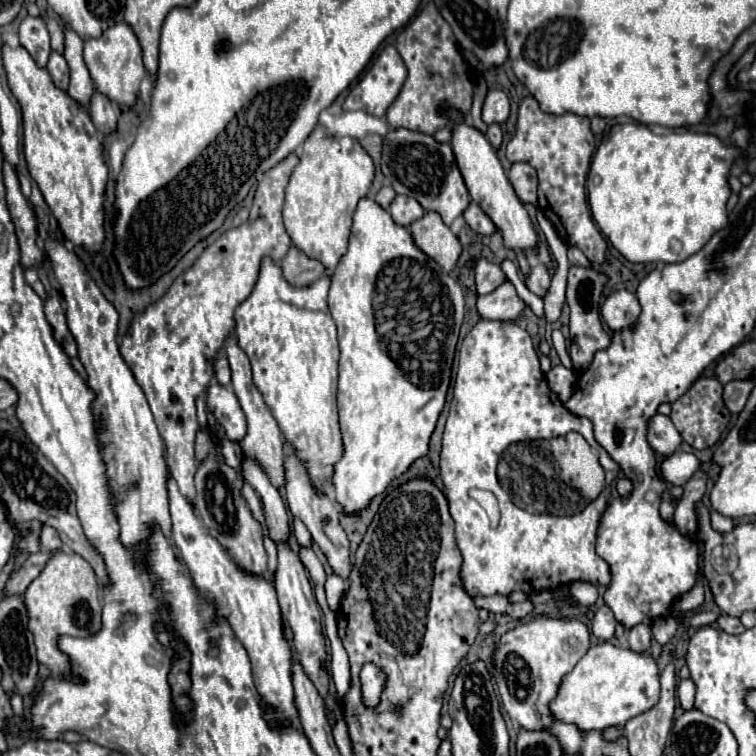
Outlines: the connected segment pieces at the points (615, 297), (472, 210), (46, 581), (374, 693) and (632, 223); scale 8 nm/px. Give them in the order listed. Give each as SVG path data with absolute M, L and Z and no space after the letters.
M617 290L609 294L601 308L601 316L611 330L623 330L631 326L639 318L639 314L641 314L639 300L635 294L627 290Z
M469 204L469 208L467 208L467 212L463 214L463 218L465 218L465 222L467 222L475 232L479 232L479 234L483 234L483 236L491 236L491 234L497 232L497 228L495 228L495 224L491 222L491 218L489 218L477 204Z
M55 552L41 570L41 574L29 584L23 594L27 608L27 628L35 638L37 660L45 664L53 674L65 676L69 660L57 648L57 636L91 636L101 628L101 590L91 564L75 552Z
M367 662L361 668L361 696L367 708L377 708L381 704L381 692L385 690L385 684L387 684L387 674L379 666Z
M615 124L593 156L587 174L587 198L593 220L613 248L633 264L679 264L687 260L687 256L699 252L699 248L703 248L703 244L727 224L725 204L731 194L727 176L733 158L741 152L723 146L713 134L695 134L687 130L681 127L665 133L665 136L657 136L643 124Z

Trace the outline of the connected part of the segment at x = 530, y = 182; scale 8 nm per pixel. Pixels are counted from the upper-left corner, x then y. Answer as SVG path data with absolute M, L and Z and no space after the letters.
M519 162L513 164L509 170L509 180L517 192L517 196L521 198L521 202L529 202L529 204L537 204L537 172L531 164L527 162Z

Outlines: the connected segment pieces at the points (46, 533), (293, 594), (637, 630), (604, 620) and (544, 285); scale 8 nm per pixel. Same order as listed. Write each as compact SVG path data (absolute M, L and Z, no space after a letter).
M43 526L41 532L41 550L59 550L63 548L63 542L59 538L59 532L51 526Z
M277 542L277 570L275 570L275 590L279 596L279 606L283 616L287 618L291 630L293 630L293 646L295 646L295 658L303 664L303 670L311 678L311 682L317 686L319 694L325 696L329 688L329 676L321 668L321 662L325 660L325 636L321 626L321 610L317 606L313 586L307 578L307 570L303 562L299 560L297 552L289 546L289 542Z
M637 624L629 630L629 648L633 652L645 654L651 648L651 628L647 624Z
M601 606L597 612L595 612L595 618L593 618L593 634L599 638L599 640L611 640L613 634L615 634L615 618L613 618L613 612L609 606Z
M545 264L533 266L533 268L529 270L527 278L525 278L525 284L527 284L527 288L529 288L531 292L535 292L535 294L539 294L539 296L545 296L547 288L549 288L549 284L551 284L551 276L549 276Z

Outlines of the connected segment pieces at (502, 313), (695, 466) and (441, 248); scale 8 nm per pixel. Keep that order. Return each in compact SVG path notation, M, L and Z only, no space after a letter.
M505 280L501 286L497 286L491 294L477 298L477 312L481 318L487 320L505 320L505 322L517 322L523 314L525 302L517 296L515 286Z
M677 450L675 454L671 454L663 464L661 464L661 472L663 478L673 484L673 486L685 486L687 480L691 480L691 476L701 468L701 462L695 454L691 452L683 452Z
M425 212L425 216L415 220L409 230L415 246L421 252L433 258L445 272L453 270L461 254L461 244L457 236L453 236L451 230L443 224L437 212Z

